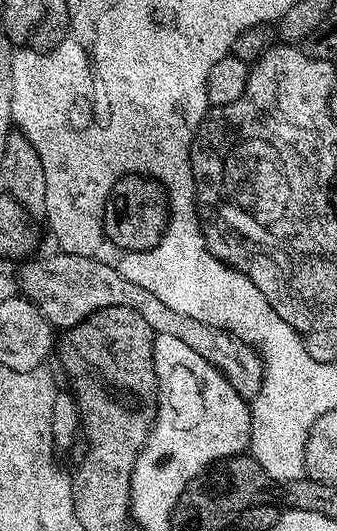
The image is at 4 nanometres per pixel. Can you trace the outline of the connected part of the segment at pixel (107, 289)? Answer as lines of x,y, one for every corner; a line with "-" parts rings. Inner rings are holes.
54,253
48,258
32,257
18,267
22,297
33,303
51,321
52,327
65,331
81,324
90,314
98,310
114,306
133,308
141,312
141,316
145,316
149,328
153,328
156,334
177,336
177,340
185,340
185,344
189,344
193,352
205,356
205,360
209,360
221,371
225,380
229,380
229,384
237,388
242,398
250,400
259,395
263,383
263,357
254,346
242,342
228,330
201,324
201,320
192,320
182,312
169,308
163,301
157,300
157,296
153,296
151,290
141,288
141,284
133,280
125,280
125,276
121,276
119,269
112,263
110,266
107,262
98,262
100,259
95,256

